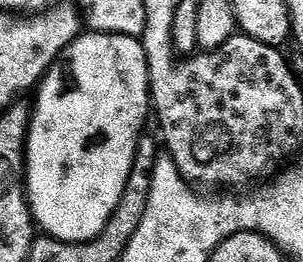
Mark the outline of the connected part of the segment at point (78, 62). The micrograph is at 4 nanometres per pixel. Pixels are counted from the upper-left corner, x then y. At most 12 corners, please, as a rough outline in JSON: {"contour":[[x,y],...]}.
{"contour":[[83,32],[37,86],[43,234],[112,219],[152,113],[146,46]]}

